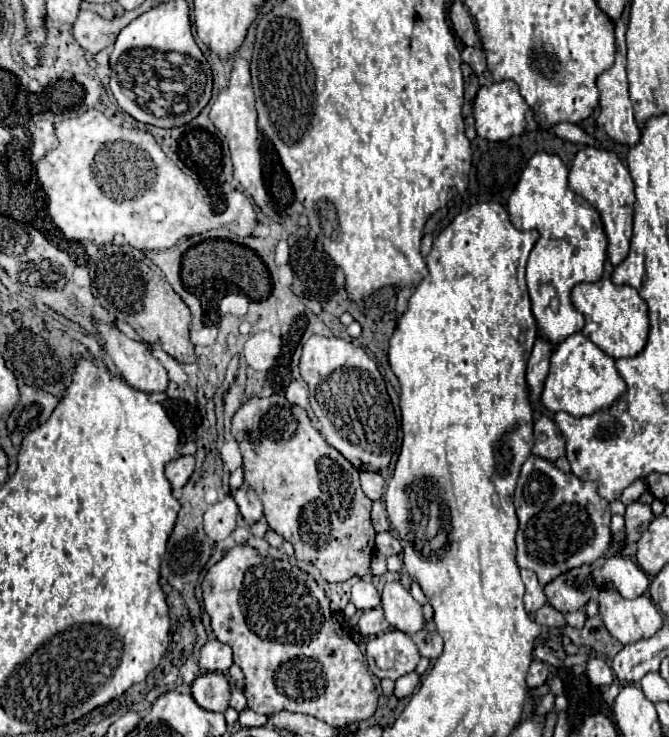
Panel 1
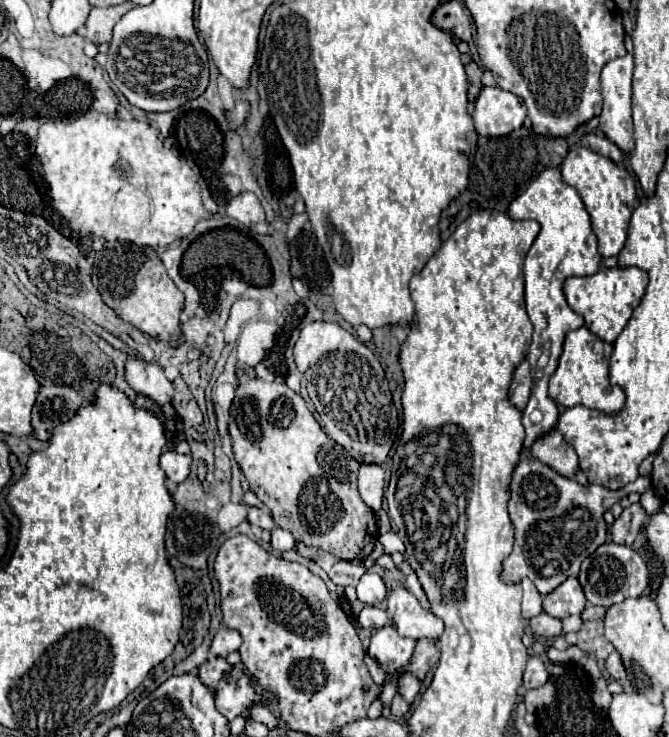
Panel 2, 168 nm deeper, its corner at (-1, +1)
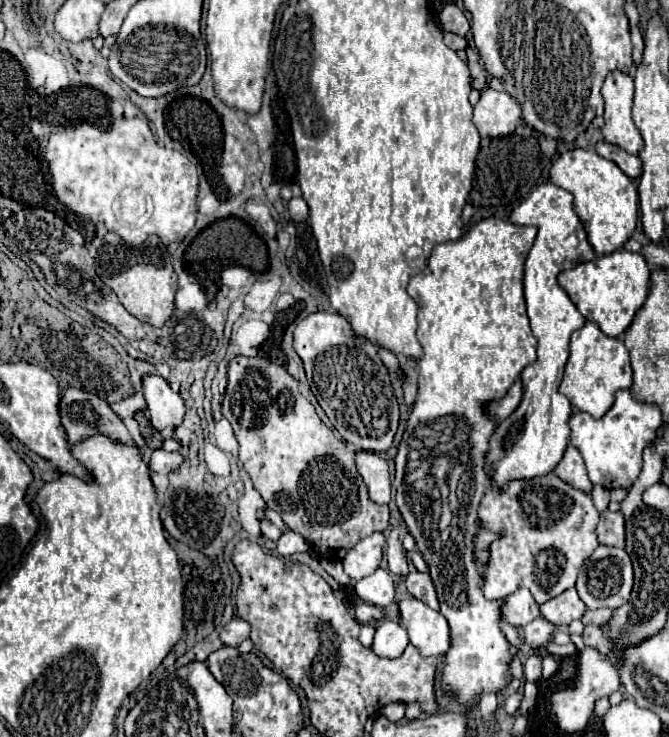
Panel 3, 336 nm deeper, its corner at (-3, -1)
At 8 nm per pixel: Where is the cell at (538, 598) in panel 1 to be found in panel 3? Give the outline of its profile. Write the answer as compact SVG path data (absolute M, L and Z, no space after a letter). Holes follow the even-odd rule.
M521 587L507 597L507 605L503 609L503 621L511 623L513 627L525 627L539 615L541 615L539 605L535 603L535 599L527 587Z

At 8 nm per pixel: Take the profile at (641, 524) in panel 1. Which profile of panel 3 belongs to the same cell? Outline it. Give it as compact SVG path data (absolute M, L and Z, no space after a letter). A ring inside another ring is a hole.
M621 511L601 513L601 521L597 525L597 535L599 535L601 545L625 547L625 519L623 519L623 513Z

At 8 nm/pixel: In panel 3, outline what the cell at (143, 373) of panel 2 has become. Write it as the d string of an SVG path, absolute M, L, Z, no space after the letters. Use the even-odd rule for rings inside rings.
M143 375L143 395L147 401L149 421L157 431L165 427L177 427L183 421L185 405L181 395L175 393L159 375Z

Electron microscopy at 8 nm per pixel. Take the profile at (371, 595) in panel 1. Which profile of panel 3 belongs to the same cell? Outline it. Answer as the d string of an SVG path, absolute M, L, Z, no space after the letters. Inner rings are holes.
M377 569L375 573L359 579L355 583L355 593L371 605L377 607L385 607L393 601L395 597L395 583L391 579L391 575L385 569Z

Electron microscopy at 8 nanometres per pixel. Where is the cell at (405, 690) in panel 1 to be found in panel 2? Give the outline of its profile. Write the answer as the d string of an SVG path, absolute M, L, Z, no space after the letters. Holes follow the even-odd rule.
M395 695L393 703L391 703L391 715L393 715L395 719L403 719L403 717L407 715L407 711L409 711L409 705L403 701L401 695Z

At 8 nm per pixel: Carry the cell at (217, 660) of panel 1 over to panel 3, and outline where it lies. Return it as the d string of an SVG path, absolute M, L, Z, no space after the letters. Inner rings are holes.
M231 619L223 631L221 631L221 643L225 647L237 647L241 641L245 641L249 637L249 625L241 619Z

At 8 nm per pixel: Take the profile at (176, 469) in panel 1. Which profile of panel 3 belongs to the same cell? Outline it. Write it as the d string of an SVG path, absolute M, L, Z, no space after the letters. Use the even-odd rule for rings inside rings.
M155 449L149 461L151 471L155 473L171 473L175 469L179 469L179 465L183 463L183 455L181 453L169 453L165 449Z

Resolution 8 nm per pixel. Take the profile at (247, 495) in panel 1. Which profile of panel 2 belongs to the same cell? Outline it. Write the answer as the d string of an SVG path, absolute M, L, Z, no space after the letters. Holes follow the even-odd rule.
M257 507L249 509L249 523L257 525L261 529L267 529L267 531L273 531L273 527L275 527L275 521L271 519L269 511L267 509L257 509Z

